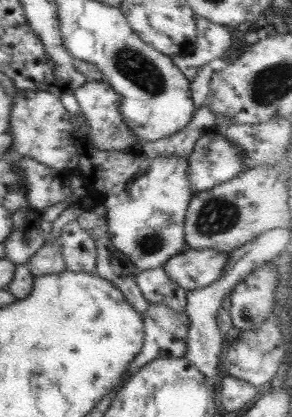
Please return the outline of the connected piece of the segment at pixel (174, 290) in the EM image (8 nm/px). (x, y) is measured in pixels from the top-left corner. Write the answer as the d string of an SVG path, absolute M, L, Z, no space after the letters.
M164 268L141 271L136 282L149 304L163 304L174 312L185 312L187 290L172 282Z

